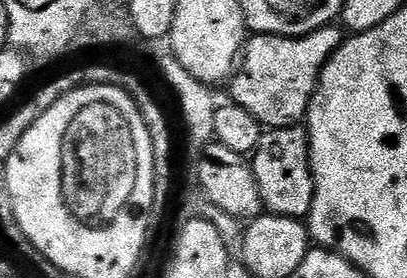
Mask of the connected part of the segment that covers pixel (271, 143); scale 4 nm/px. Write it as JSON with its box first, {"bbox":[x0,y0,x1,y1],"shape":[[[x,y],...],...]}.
{"bbox":[251,127,315,220],"shape":[[[304,127],[270,128],[262,135],[259,146],[251,153],[255,182],[259,186],[261,202],[266,213],[301,220],[308,217],[315,198],[315,182],[309,161],[309,134]]]}

